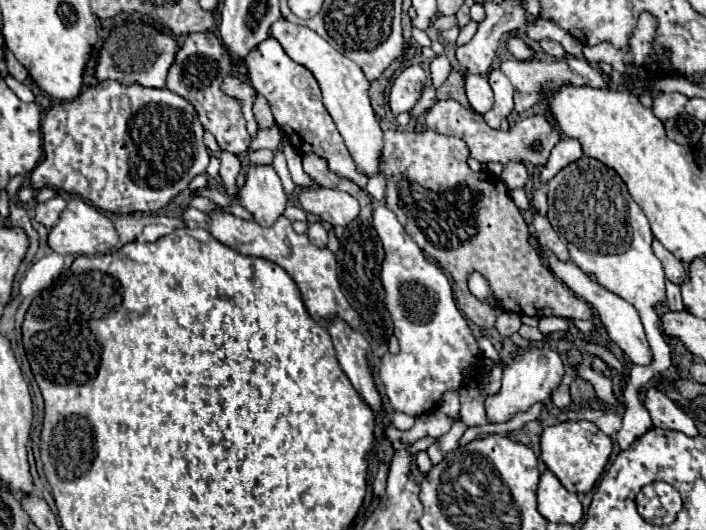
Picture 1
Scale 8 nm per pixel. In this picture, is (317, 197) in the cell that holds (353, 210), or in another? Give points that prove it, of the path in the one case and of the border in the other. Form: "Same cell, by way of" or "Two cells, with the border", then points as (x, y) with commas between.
Same cell, by way of (335, 201)

